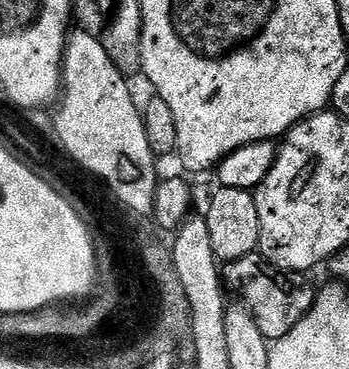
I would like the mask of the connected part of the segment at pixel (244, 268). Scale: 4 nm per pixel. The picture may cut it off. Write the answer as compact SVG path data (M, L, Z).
M258 252L251 253L230 262L225 269L225 281L240 293L242 304L250 309L257 327L261 327L261 335L267 337L268 342L274 343L289 335L301 319L307 317L307 312L315 302L316 286L306 281L304 274L299 271L284 271L264 259Z

